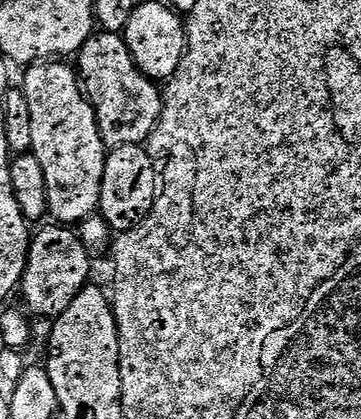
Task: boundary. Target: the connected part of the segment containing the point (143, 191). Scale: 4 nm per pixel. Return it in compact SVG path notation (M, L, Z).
M117 145L108 152L99 211L110 228L128 229L146 219L157 204L158 194L159 167L144 146Z

